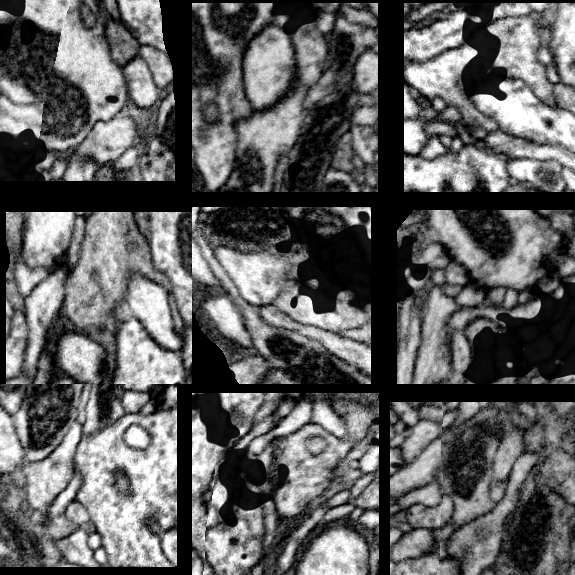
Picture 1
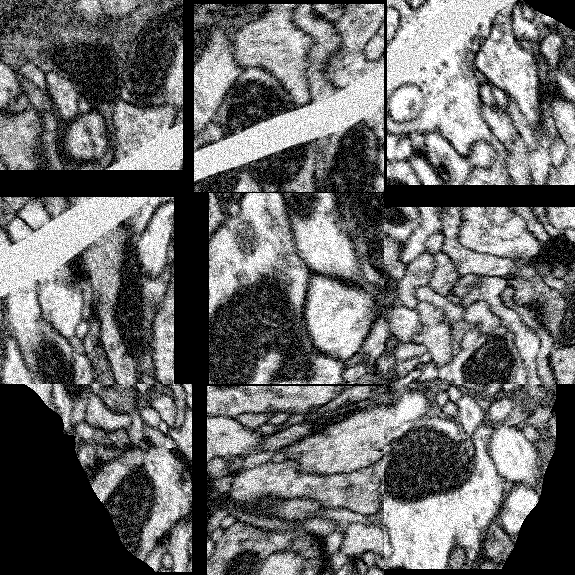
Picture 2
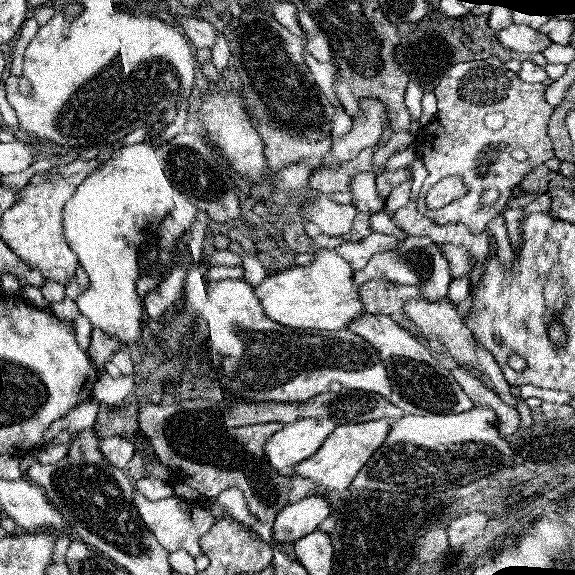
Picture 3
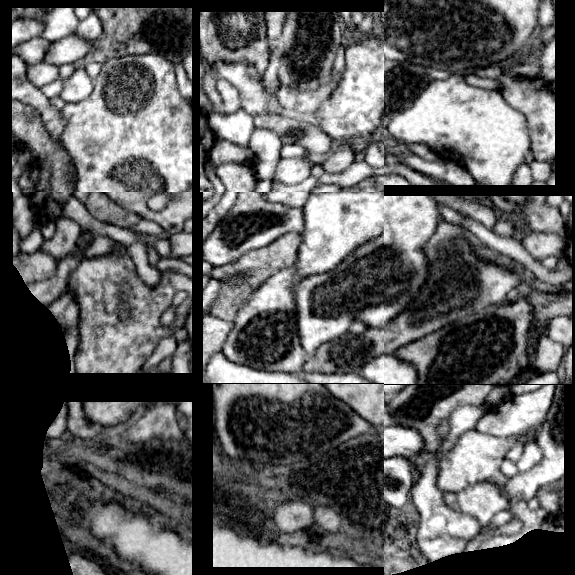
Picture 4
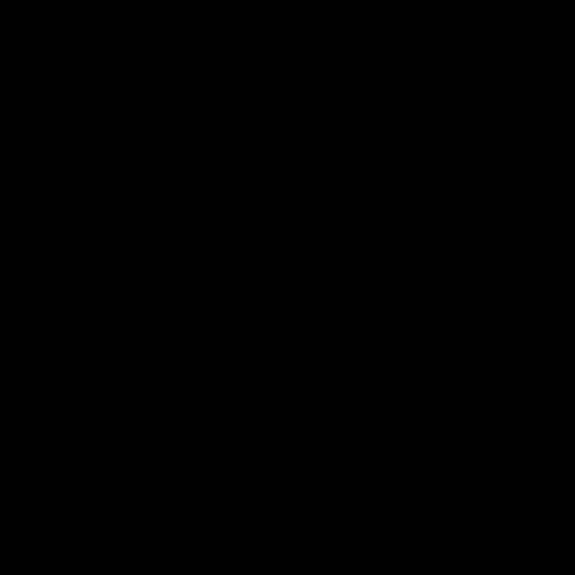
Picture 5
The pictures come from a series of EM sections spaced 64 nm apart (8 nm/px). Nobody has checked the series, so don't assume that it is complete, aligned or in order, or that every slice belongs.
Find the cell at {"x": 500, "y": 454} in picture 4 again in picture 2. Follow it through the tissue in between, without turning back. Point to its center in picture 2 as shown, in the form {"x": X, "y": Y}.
{"x": 17, "y": 142}

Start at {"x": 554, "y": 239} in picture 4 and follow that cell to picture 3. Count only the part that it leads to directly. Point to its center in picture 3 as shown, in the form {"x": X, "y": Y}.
{"x": 122, "y": 360}

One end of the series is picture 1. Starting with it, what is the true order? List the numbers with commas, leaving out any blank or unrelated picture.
1, 2, 3, 4

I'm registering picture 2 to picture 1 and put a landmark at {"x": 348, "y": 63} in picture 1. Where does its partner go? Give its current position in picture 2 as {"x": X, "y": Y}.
{"x": 393, "y": 339}

